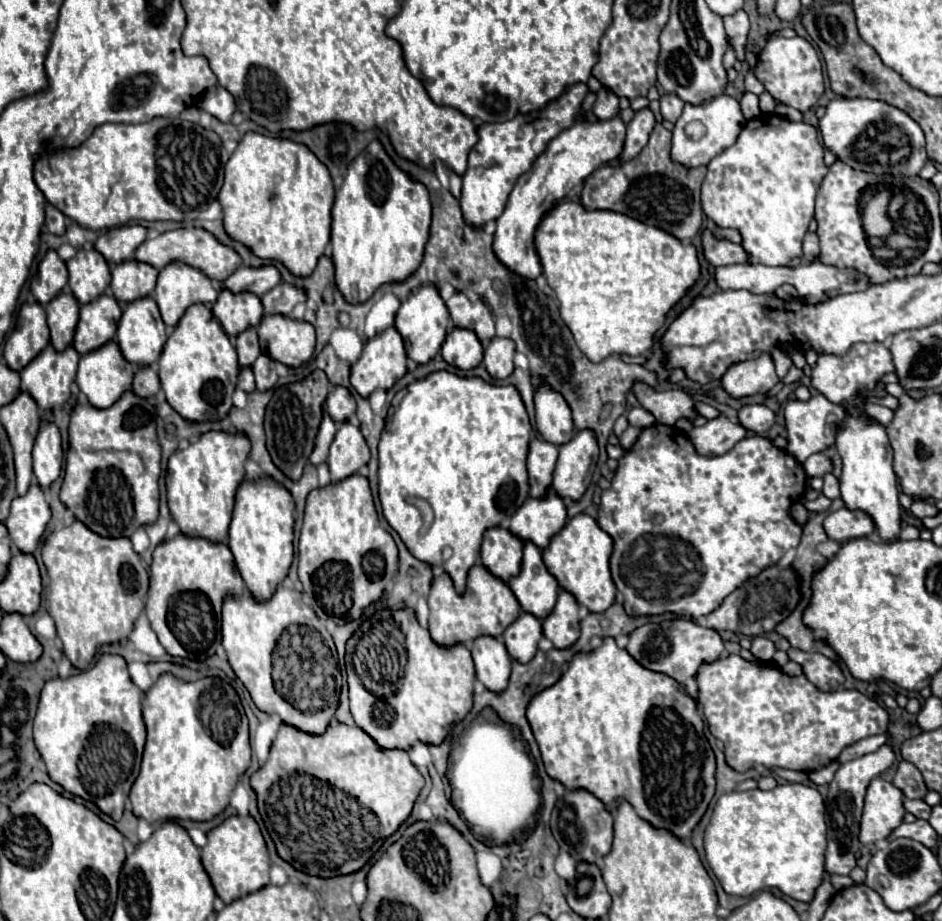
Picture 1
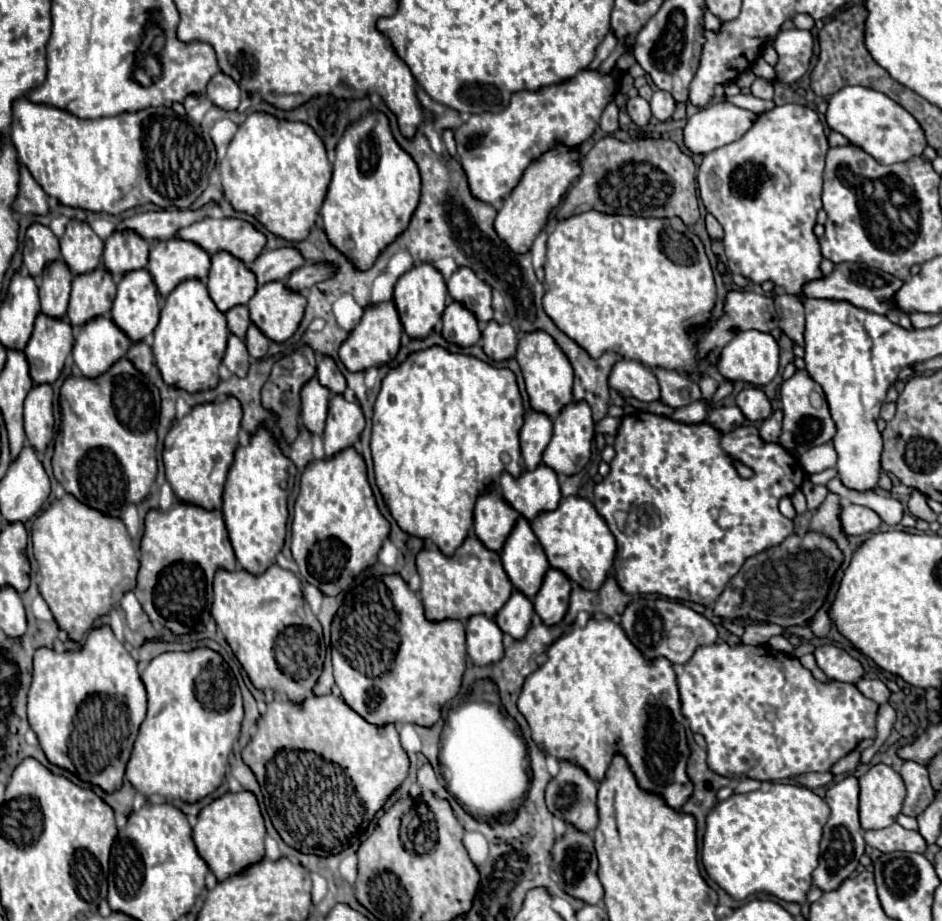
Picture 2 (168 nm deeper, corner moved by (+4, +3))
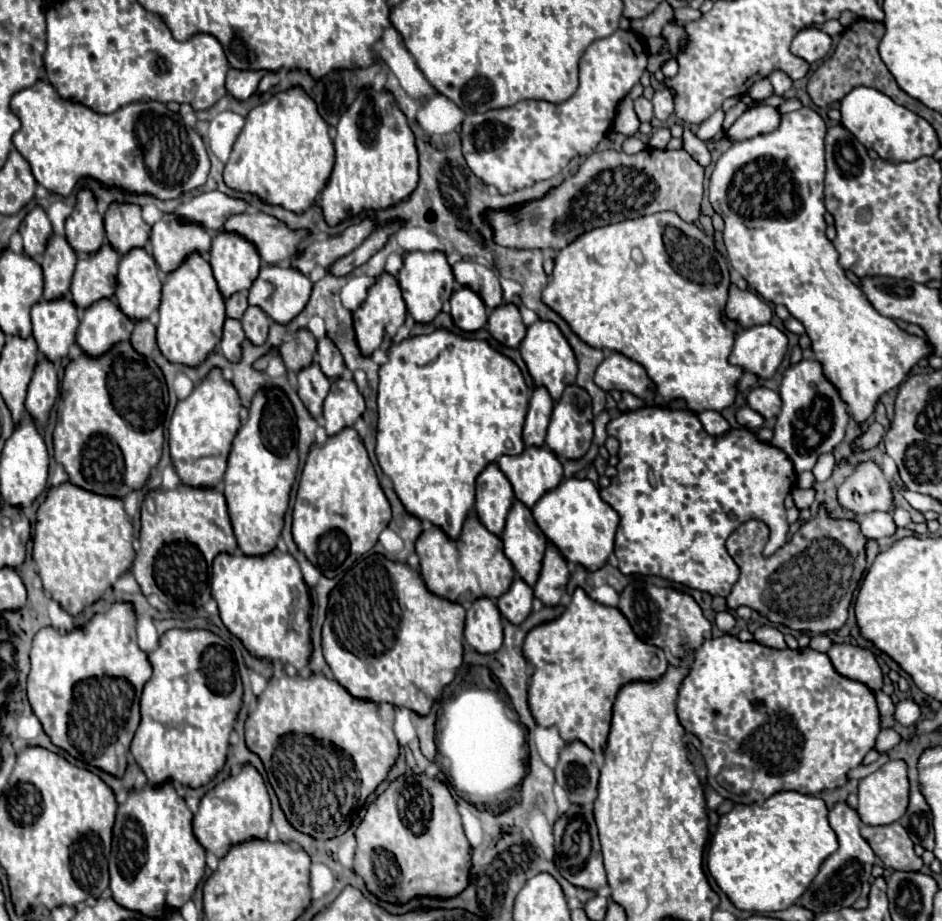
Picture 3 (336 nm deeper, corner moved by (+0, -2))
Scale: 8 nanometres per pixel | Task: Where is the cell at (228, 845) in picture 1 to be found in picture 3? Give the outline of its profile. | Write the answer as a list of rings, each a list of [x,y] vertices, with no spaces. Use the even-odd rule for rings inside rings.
[[[250,764],[242,766],[238,776],[230,776],[228,780],[220,782],[200,800],[192,826],[196,840],[216,858],[224,858],[230,846],[242,844],[246,840],[266,840],[270,826],[270,796],[262,776]]]

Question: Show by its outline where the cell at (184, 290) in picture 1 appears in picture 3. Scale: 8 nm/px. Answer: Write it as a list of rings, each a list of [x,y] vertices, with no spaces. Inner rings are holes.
[[[164,214],[162,220],[152,226],[150,246],[158,268],[170,274],[192,254],[198,252],[206,256],[212,246],[212,232],[200,226],[184,226],[174,214]]]

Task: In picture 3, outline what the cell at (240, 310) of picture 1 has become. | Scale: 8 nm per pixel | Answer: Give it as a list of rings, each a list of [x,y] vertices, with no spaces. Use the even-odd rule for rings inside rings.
[[[220,232],[212,240],[210,266],[224,298],[250,290],[260,272],[260,256],[256,248],[238,234]]]

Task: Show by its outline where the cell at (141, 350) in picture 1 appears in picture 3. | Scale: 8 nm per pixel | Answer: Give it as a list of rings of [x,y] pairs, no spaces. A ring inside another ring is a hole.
[[[134,248],[120,260],[116,280],[118,308],[130,320],[146,320],[158,310],[162,282],[154,258],[144,248]]]

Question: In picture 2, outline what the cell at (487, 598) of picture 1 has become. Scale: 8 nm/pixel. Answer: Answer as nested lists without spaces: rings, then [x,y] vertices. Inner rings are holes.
[[[468,535],[452,557],[440,555],[438,549],[422,549],[416,555],[418,575],[422,579],[420,597],[424,603],[426,617],[430,621],[460,619],[468,621],[476,613],[494,617],[496,611],[508,601],[512,583],[502,567],[500,555],[488,549],[476,535]]]

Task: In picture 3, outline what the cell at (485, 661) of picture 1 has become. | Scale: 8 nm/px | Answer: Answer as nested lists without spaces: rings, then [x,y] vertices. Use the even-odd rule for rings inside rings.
[[[480,598],[466,612],[464,640],[478,654],[494,654],[502,646],[502,616],[490,598]]]

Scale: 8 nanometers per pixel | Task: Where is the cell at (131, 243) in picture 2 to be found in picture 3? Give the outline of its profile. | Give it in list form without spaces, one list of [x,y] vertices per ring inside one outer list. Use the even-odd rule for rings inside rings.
[[[112,204],[104,216],[106,240],[120,254],[144,248],[150,240],[150,226],[142,220],[140,208],[132,204]]]

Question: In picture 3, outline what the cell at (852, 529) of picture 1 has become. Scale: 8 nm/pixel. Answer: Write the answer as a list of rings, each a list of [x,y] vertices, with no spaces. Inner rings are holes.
[[[874,512],[874,514],[866,514],[862,518],[860,530],[868,540],[876,540],[876,538],[892,536],[896,530],[896,524],[894,524],[890,512]]]

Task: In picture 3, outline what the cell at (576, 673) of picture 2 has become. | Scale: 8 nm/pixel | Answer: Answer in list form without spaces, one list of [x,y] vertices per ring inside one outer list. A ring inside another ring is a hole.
[[[582,588],[574,592],[572,602],[566,606],[566,612],[558,620],[540,624],[528,632],[524,640],[524,656],[536,666],[532,674],[532,684],[528,686],[528,706],[536,724],[544,728],[554,726],[558,728],[566,744],[580,740],[592,752],[604,752],[606,748],[612,708],[620,688],[632,680],[658,680],[668,670],[664,650],[658,650],[656,646],[646,646],[642,640],[638,640],[618,608],[608,608],[590,600]]]

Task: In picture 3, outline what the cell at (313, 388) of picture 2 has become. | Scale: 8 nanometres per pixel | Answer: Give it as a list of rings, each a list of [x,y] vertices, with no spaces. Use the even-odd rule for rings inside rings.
[[[312,362],[306,370],[298,372],[298,396],[304,402],[306,410],[314,416],[322,416],[322,402],[330,390],[330,380],[322,374],[320,366]]]

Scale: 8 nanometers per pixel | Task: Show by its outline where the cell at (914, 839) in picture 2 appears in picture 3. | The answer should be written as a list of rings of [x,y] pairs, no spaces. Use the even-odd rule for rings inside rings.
[[[900,822],[888,826],[864,826],[862,836],[888,868],[920,870],[924,866],[922,858],[914,852],[914,842]]]

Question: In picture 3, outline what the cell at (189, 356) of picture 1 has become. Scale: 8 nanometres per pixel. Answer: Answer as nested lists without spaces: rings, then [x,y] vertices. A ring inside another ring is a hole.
[[[192,254],[184,264],[166,276],[162,288],[160,322],[158,322],[158,348],[172,364],[196,368],[208,360],[218,342],[222,340],[222,326],[226,322],[224,298],[212,276],[212,268],[200,254]]]

